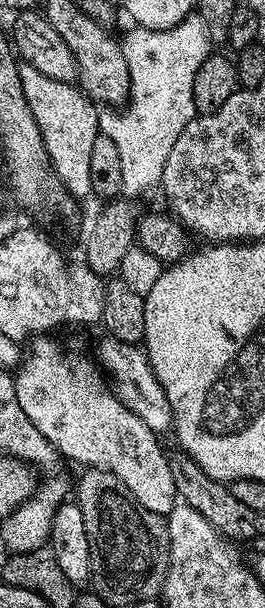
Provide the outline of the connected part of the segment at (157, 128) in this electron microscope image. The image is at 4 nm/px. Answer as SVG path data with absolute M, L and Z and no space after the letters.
M192 16L166 31L137 26L131 29L120 42L130 78L126 112L120 115L115 107L103 107L98 113L98 128L120 151L123 195L137 199L161 183L164 162L176 139L198 114L192 88L200 66L212 54L212 41L202 21Z

